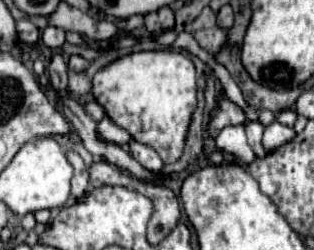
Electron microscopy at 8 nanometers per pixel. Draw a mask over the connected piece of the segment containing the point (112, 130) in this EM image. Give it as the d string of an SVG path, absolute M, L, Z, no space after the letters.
M105 117L105 119L97 125L97 133L101 135L101 139L105 139L105 141L109 141L109 143L117 143L117 145L121 145L121 147L131 141L131 135L129 135L125 129L117 127L109 117Z

